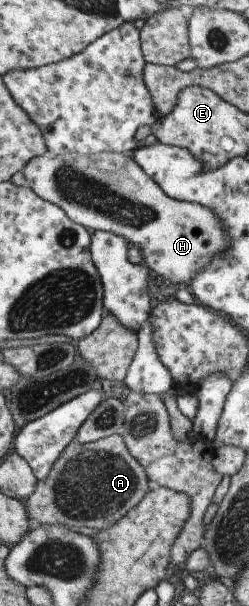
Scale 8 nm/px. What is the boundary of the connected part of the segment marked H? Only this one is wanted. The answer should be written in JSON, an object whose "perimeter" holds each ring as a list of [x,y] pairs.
{"perimeter":[[[44,151],[31,158],[21,168],[25,184],[46,202],[55,204],[70,220],[81,224],[86,230],[104,230],[126,238],[139,245],[143,262],[151,272],[171,283],[190,284],[194,275],[208,266],[217,255],[230,247],[230,237],[225,224],[208,207],[167,197],[160,187],[124,153],[101,152],[78,155],[62,152],[60,155]]]}

